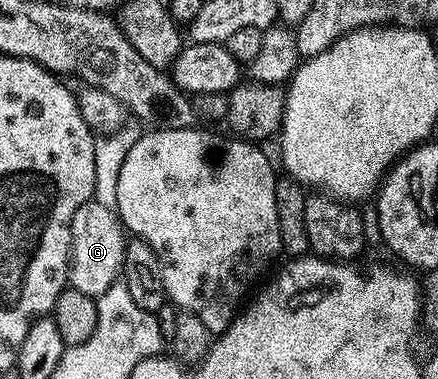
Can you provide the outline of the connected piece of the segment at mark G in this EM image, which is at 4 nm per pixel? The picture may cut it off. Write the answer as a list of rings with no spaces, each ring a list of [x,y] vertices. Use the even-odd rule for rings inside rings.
[[[95,201],[83,203],[74,213],[74,221],[70,225],[70,241],[72,253],[68,256],[68,283],[78,293],[98,297],[110,289],[122,275],[124,270],[124,245],[126,228],[113,208]]]

